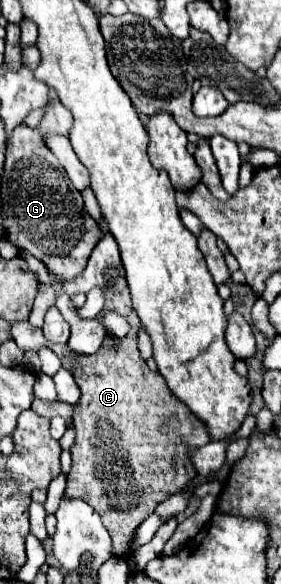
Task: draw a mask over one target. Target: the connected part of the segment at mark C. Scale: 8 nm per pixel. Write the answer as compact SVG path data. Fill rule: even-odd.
M137 313L129 315L129 323L131 331L127 337L119 339L119 349L101 347L93 355L81 355L81 365L73 373L75 383L81 389L81 399L73 411L77 439L71 447L73 467L69 471L69 487L63 495L63 499L85 499L101 515L101 521L111 535L113 555L117 559L125 559L125 551L133 547L135 529L143 523L143 519L149 517L169 495L185 489L185 485L197 475L189 463L187 449L201 447L211 441L205 423L173 397L163 375L151 371L139 355L137 333L141 329L141 321Z

